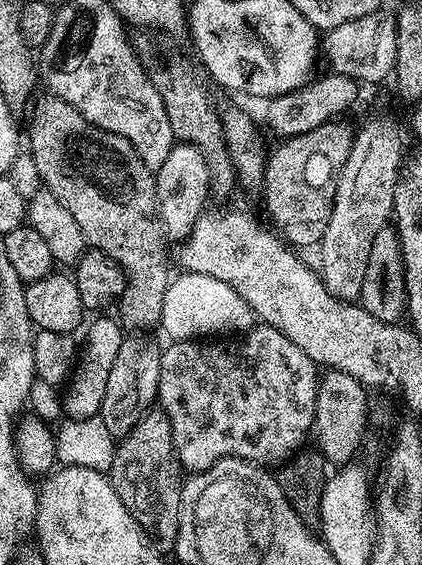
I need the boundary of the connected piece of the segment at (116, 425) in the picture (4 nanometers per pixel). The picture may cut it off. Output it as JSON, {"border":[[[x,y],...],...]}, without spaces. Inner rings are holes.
{"border":[[[125,336],[122,347],[118,347],[114,367],[110,367],[110,380],[106,382],[106,395],[98,416],[116,439],[124,438],[158,401],[162,349],[144,337],[147,336]]]}

